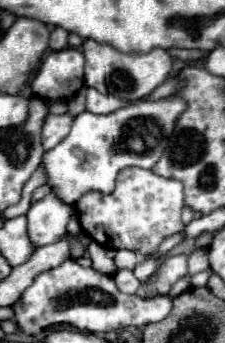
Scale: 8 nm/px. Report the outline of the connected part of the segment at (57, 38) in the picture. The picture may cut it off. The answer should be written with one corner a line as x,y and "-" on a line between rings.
56,27
52,33
50,33
50,49
52,51
60,51
60,49
66,49
68,47
68,31
64,31
62,27

